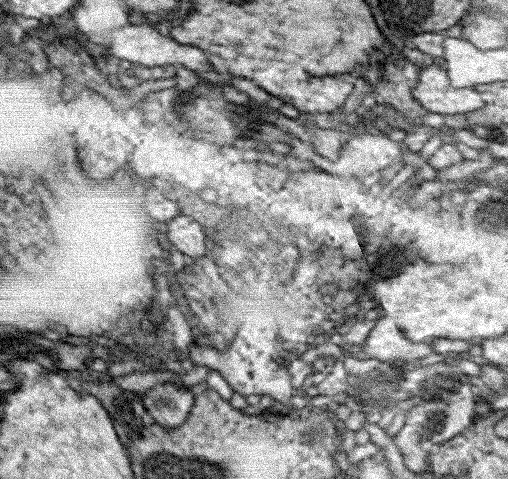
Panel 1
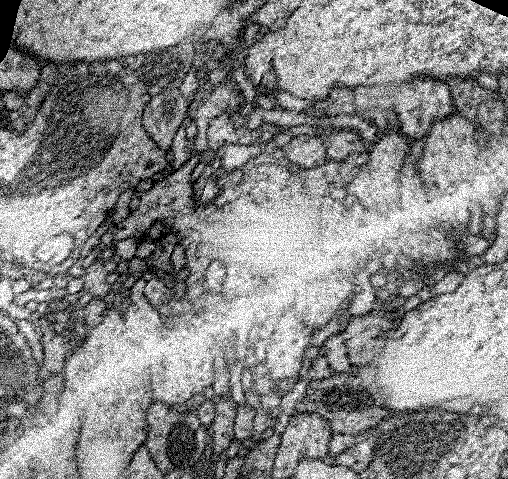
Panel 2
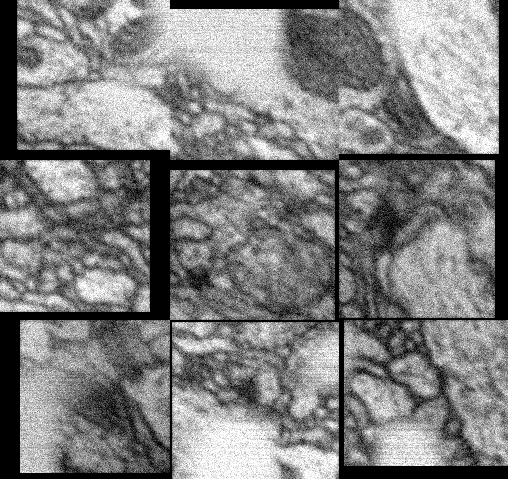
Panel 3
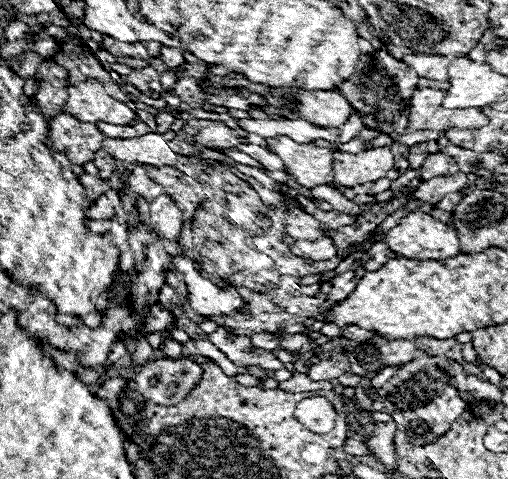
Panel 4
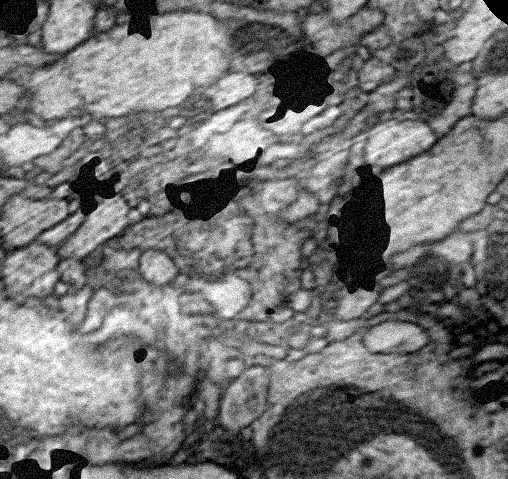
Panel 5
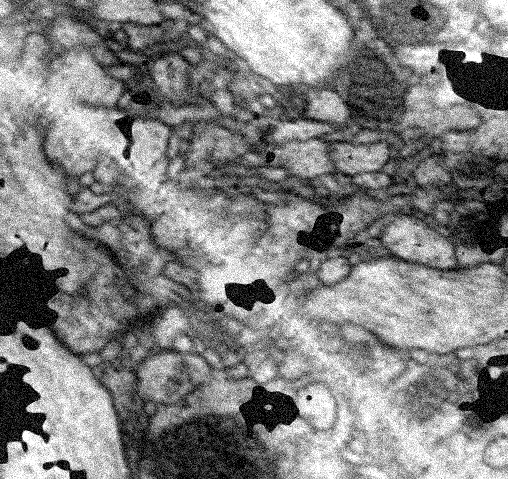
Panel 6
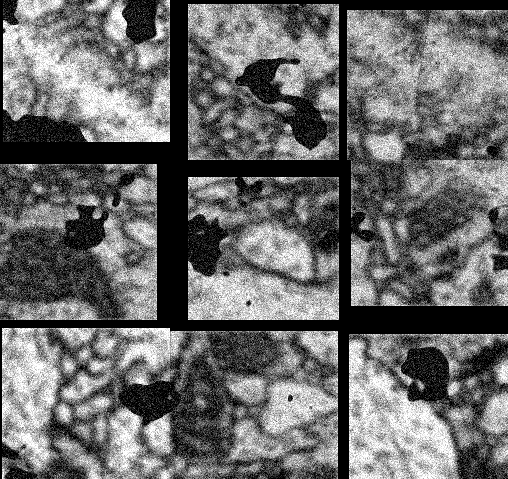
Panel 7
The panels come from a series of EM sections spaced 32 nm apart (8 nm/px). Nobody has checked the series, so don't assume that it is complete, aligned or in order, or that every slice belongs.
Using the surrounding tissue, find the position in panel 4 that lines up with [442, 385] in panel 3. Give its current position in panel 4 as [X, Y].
[51, 131]

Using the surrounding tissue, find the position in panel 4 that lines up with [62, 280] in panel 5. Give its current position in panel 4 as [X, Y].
[94, 163]

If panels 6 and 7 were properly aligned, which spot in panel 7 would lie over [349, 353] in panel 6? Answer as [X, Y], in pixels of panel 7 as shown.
[384, 169]

